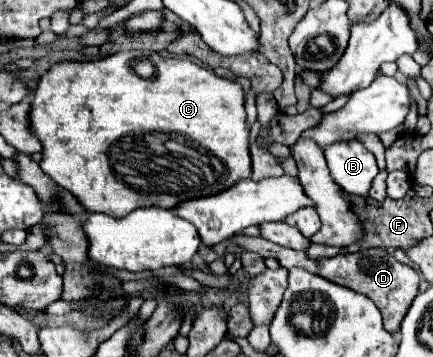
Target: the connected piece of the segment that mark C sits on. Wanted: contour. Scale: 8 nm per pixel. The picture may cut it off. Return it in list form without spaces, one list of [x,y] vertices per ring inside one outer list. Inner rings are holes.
[[[129,50],[129,52],[117,52],[113,56],[107,56],[103,60],[95,62],[59,62],[51,66],[47,74],[41,76],[35,94],[33,94],[33,104],[31,104],[31,130],[33,134],[41,140],[43,144],[43,160],[41,160],[41,170],[51,176],[63,190],[73,194],[73,198],[85,208],[85,212],[99,212],[107,214],[113,218],[125,218],[131,210],[141,208],[141,206],[161,206],[167,210],[177,208],[185,200],[193,198],[203,198],[203,196],[213,196],[223,190],[229,190],[235,186],[239,180],[251,176],[251,154],[249,154],[249,124],[247,124],[247,114],[245,114],[245,92],[241,84],[217,76],[213,70],[207,70],[191,60],[179,60],[179,58],[163,58],[157,52],[145,54],[143,50]],[[147,56],[153,66],[155,66],[155,76],[145,80],[135,74],[133,70],[133,60]]]

